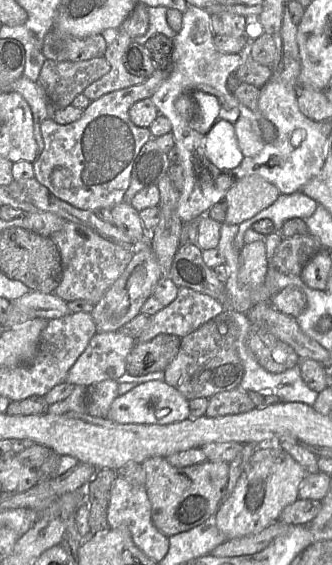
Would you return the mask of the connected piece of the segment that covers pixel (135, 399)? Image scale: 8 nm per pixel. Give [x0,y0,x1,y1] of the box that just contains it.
[106,381,190,424]

